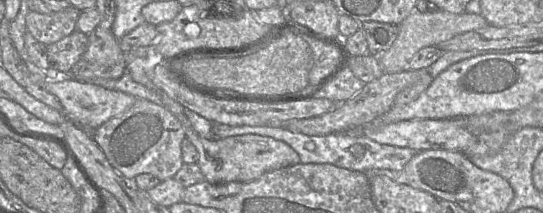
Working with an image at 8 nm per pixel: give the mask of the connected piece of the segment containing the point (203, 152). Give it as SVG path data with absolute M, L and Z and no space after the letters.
M160 93L162 105L167 108L181 123L185 137L195 146L198 152L197 165L205 181L210 184L229 182L250 182L266 172L299 164L298 153L283 141L257 134L234 135L219 140L207 140L201 137L192 127L185 114L185 108L172 100L165 93Z

